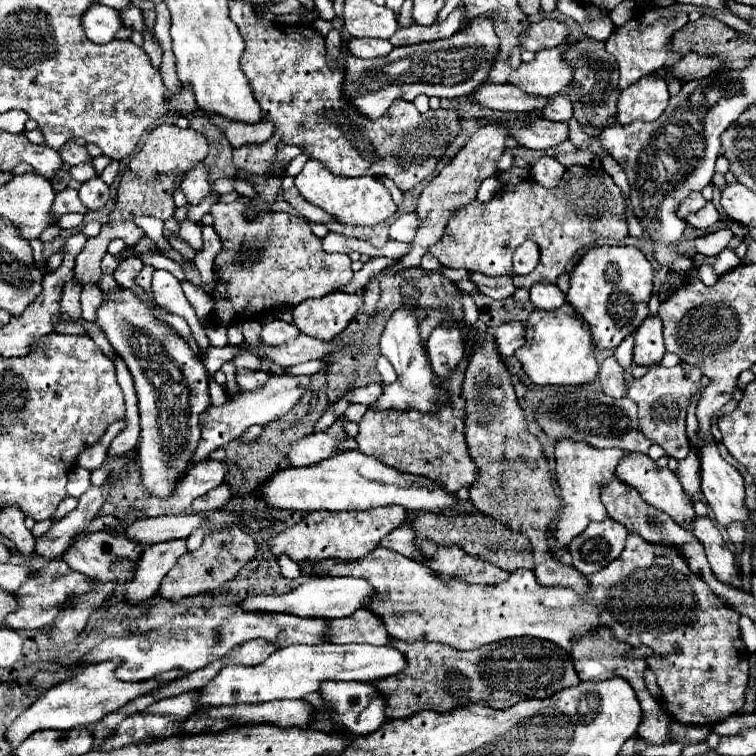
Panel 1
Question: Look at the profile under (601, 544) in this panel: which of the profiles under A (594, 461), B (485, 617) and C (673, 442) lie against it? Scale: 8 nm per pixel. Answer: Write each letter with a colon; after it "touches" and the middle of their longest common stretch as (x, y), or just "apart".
A: touches (585, 529)
B: touches (610, 561)
C: apart

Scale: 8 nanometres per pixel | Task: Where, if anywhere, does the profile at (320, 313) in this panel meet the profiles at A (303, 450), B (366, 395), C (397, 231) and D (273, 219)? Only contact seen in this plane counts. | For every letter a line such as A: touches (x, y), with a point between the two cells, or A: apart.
A: apart
B: apart
C: apart
D: touches (316, 297)

